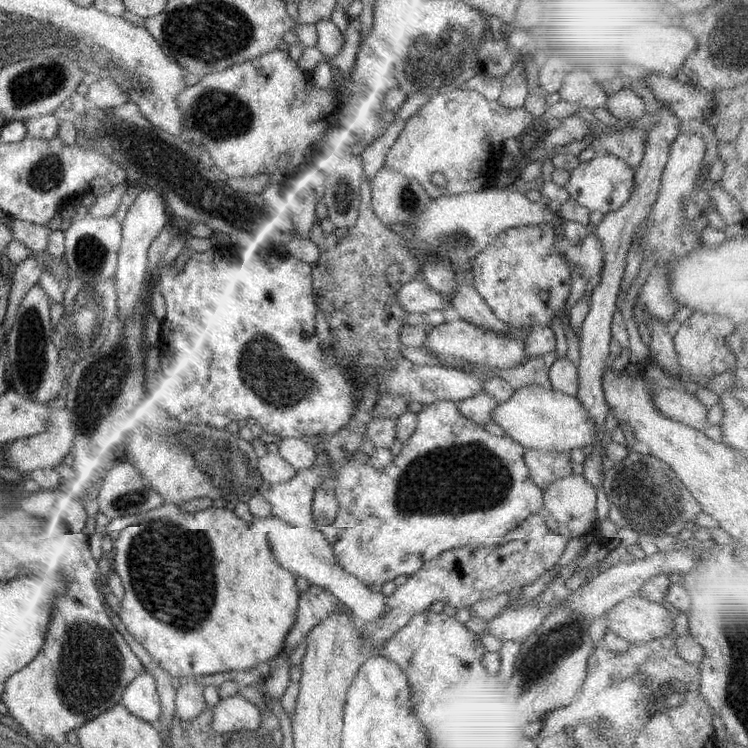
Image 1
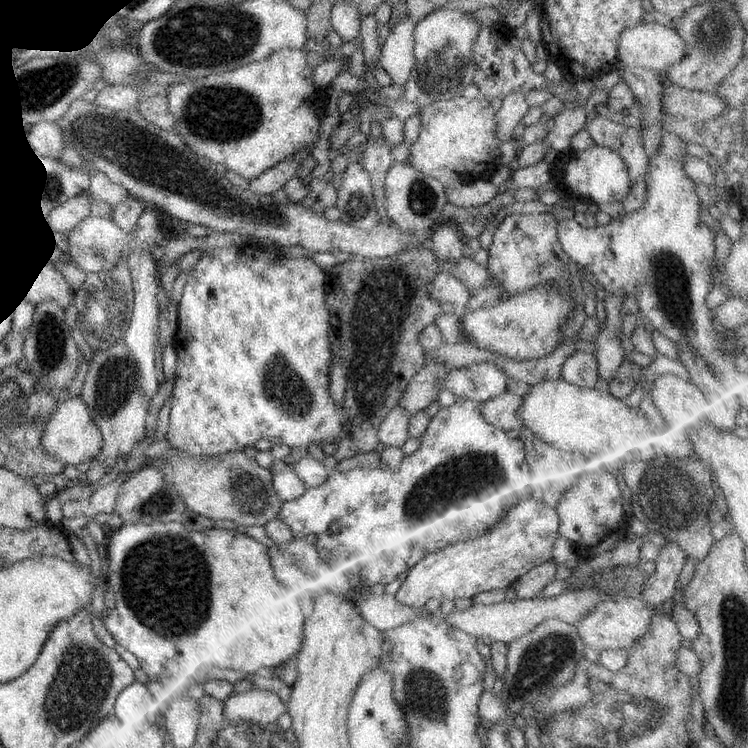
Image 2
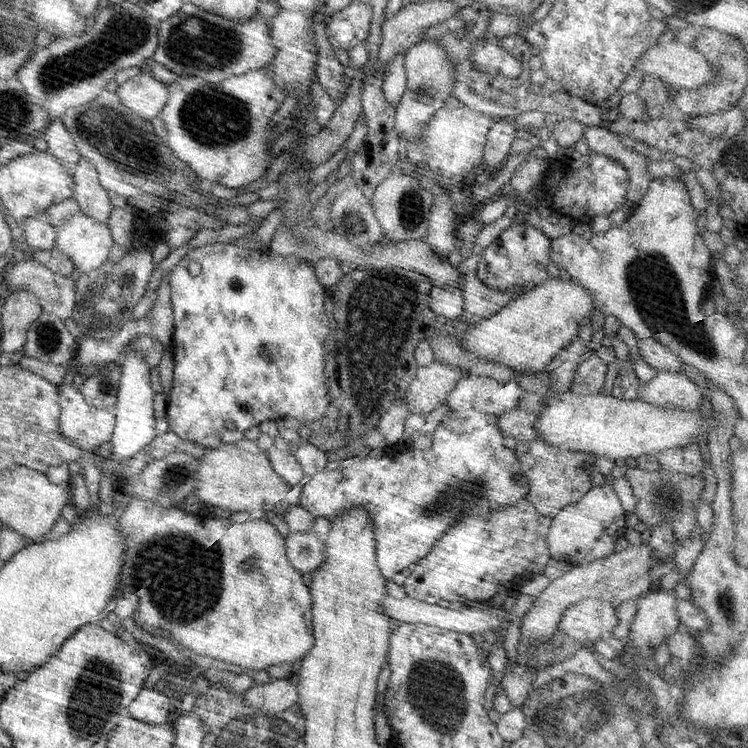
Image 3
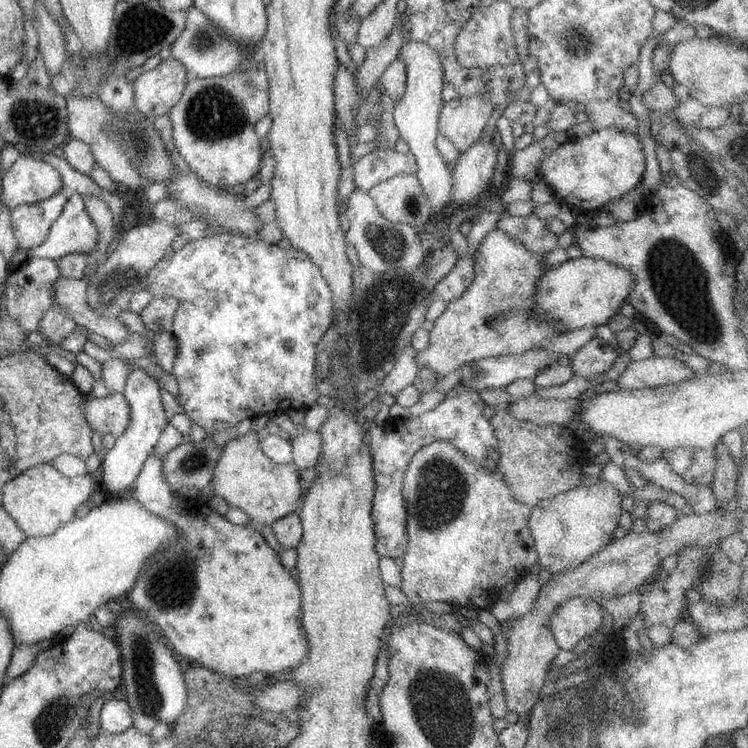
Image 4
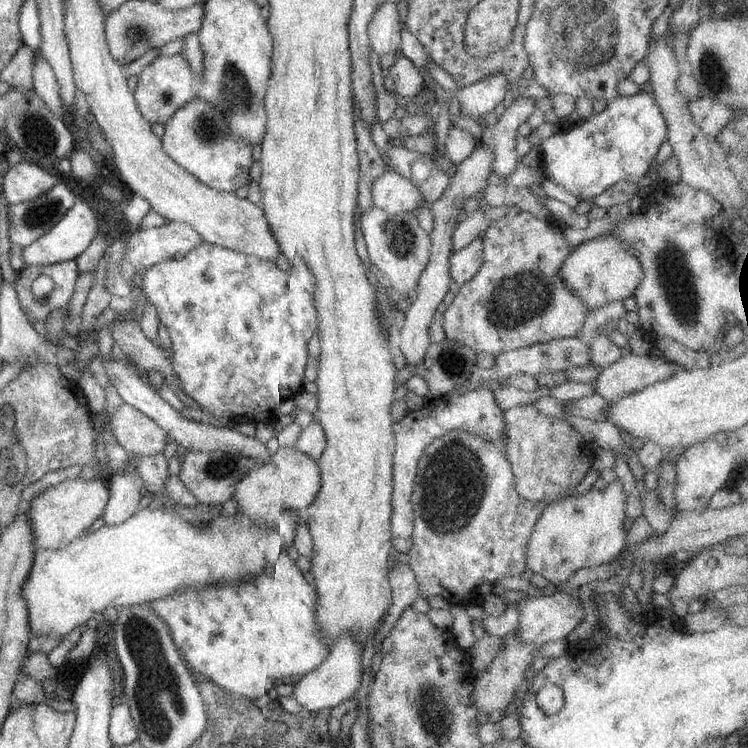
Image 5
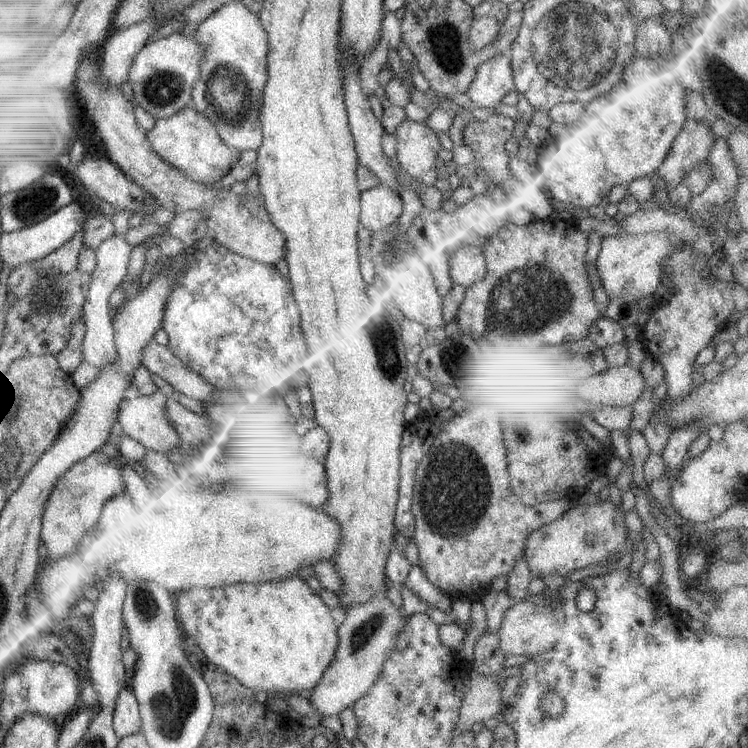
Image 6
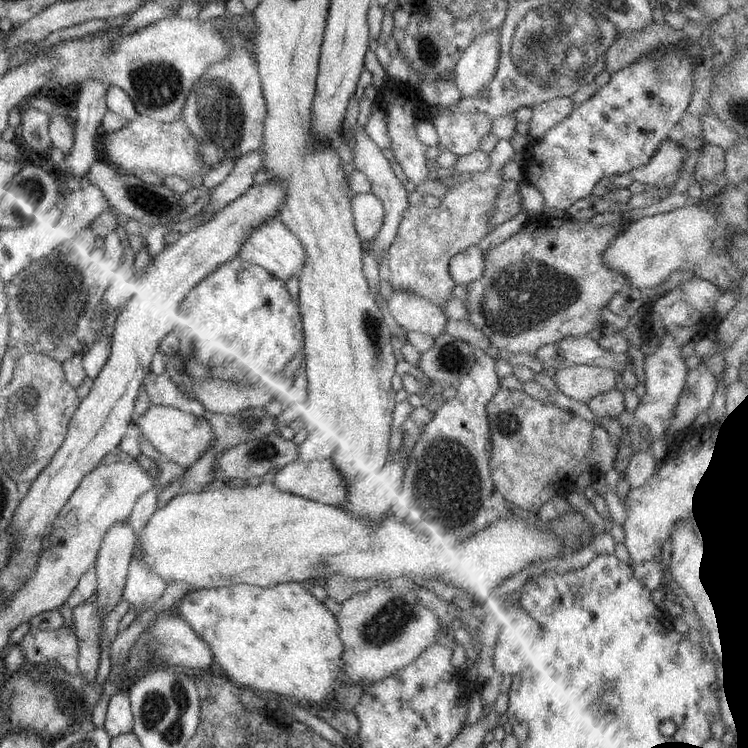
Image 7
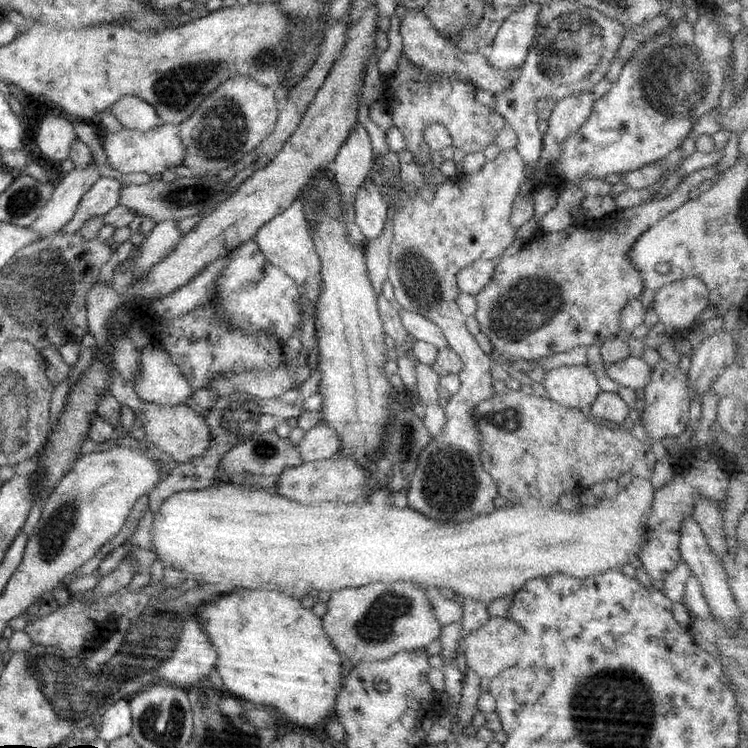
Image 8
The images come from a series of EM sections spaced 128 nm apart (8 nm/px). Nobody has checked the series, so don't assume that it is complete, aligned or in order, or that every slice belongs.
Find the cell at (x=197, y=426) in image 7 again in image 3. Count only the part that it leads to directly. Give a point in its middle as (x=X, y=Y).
(x=85, y=425)

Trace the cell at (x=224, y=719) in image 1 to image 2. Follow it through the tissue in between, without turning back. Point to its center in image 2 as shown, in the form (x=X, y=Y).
(x=259, y=706)

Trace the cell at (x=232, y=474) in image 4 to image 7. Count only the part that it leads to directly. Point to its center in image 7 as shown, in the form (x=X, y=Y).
(x=317, y=480)

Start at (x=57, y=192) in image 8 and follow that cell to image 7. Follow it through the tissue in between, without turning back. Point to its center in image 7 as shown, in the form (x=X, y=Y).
(x=90, y=105)

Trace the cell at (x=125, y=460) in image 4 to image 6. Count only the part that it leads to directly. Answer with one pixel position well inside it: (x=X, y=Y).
(x=117, y=511)

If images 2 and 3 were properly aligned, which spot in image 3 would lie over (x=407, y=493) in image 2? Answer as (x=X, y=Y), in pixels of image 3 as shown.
(x=414, y=493)

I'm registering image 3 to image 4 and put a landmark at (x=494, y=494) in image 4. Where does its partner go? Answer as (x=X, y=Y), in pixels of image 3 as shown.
(x=511, y=509)

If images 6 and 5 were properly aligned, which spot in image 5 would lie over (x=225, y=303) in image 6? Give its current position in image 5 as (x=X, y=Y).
(x=227, y=310)

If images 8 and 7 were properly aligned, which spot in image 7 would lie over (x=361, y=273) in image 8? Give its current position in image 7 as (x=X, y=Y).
(x=353, y=279)

